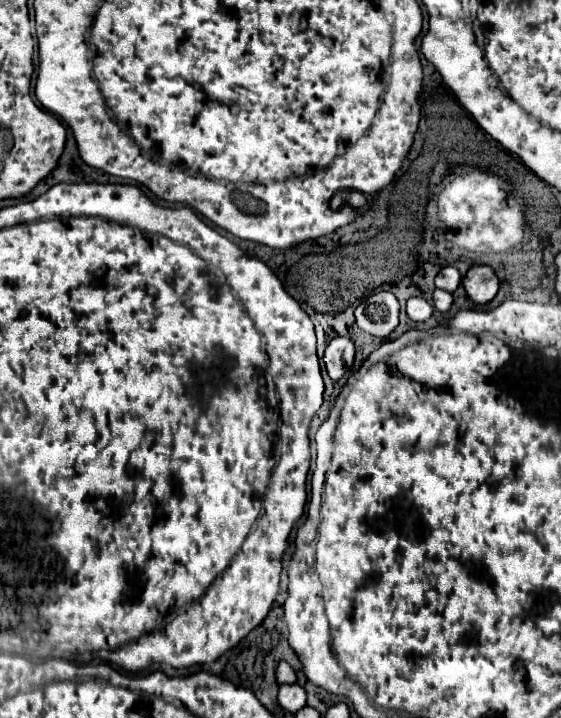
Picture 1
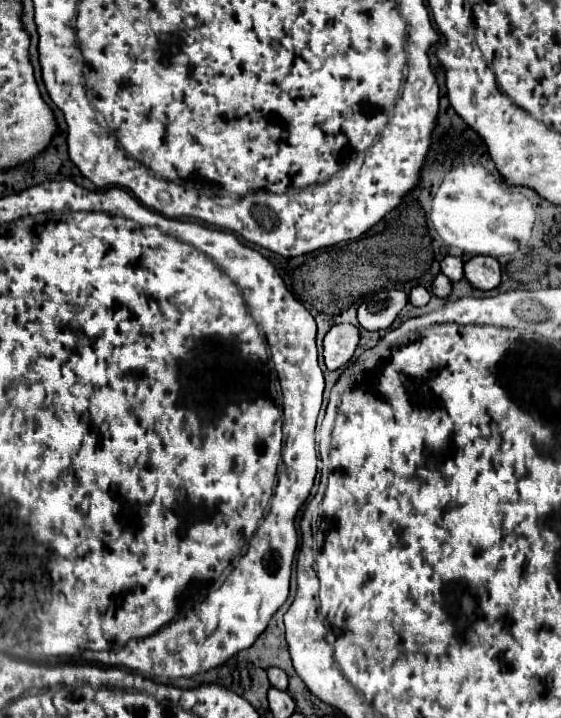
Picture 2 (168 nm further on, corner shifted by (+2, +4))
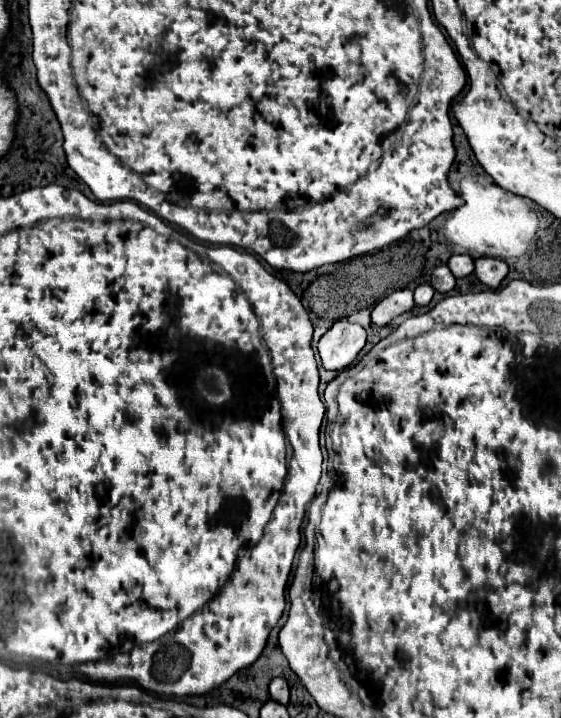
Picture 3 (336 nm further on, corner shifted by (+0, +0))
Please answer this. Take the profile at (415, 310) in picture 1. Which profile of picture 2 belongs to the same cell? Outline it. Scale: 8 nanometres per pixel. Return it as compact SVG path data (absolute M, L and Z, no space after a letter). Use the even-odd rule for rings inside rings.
M415 286L415 288L409 292L409 302L411 302L413 306L425 306L425 304L429 302L429 298L431 298L431 294L429 294L423 286Z

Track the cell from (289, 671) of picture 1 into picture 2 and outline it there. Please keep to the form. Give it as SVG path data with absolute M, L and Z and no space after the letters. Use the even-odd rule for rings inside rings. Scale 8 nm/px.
M269 668L269 682L277 690L287 690L287 674L281 668Z

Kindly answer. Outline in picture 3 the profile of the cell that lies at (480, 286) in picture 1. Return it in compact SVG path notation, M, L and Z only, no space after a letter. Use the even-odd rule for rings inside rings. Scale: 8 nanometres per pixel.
M477 258L475 260L475 276L481 284L489 288L499 288L501 280L507 276L507 264L495 258Z

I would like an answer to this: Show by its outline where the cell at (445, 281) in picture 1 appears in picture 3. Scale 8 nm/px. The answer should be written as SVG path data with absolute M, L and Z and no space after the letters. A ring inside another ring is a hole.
M459 254L459 256L451 256L447 262L449 270L453 272L455 278L465 278L473 272L473 258L469 254Z

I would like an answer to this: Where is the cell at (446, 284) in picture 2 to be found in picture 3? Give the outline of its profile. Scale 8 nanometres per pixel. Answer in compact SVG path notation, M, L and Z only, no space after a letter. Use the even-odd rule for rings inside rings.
M439 266L433 270L431 274L431 286L441 292L441 294L447 294L455 288L455 276L451 274L451 270L447 266Z

